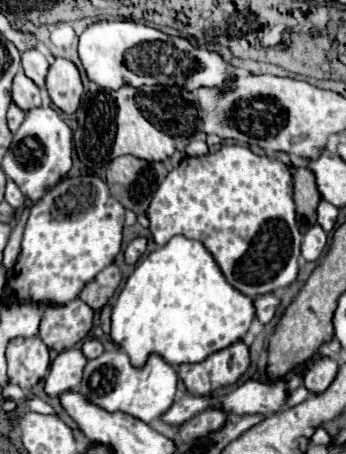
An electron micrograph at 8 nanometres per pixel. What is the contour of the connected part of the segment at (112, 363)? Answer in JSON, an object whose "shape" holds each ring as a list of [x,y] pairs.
{"shape":[[[123,350],[103,352],[99,358],[89,360],[77,386],[91,404],[107,410],[107,412],[125,412],[145,424],[161,418],[173,404],[177,390],[177,374],[175,370],[159,356],[151,356],[143,368],[133,368],[129,356]]]}

